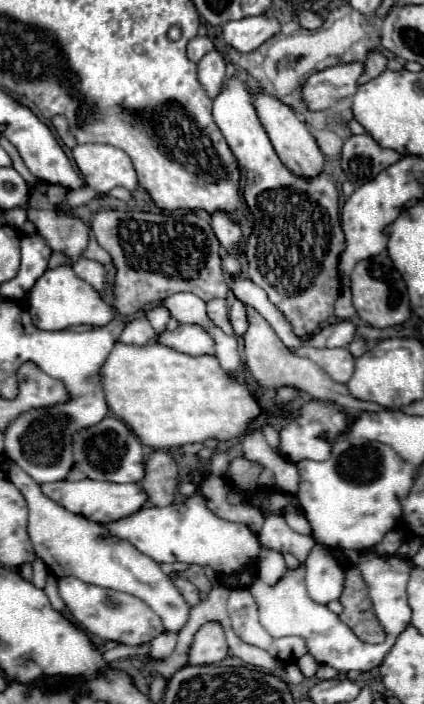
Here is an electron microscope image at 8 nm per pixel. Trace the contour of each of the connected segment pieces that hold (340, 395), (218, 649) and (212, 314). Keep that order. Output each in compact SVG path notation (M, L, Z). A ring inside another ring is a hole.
M246 305L246 311L248 311L248 329L244 333L244 343L246 343L246 365L250 369L250 375L254 377L254 381L258 383L258 387L284 387L284 385L292 385L300 391L306 391L310 393L312 397L320 399L320 401L332 401L344 409L354 409L354 411L380 411L382 407L380 405L370 405L370 403L364 403L364 401L354 401L354 397L350 397L346 385L342 383L336 383L336 381L330 381L330 377L326 377L326 373L322 373L318 369L318 365L314 365L314 361L306 359L306 357L300 357L300 355L294 355L290 353L282 341L276 337L274 329L270 327L270 323L256 311L252 309L250 305Z
M206 623L194 637L190 647L190 665L216 665L228 655L224 631L218 623Z
M214 299L214 301L208 301L208 317L228 335L234 335L232 327L230 327L230 321L228 321L228 303L226 299Z

